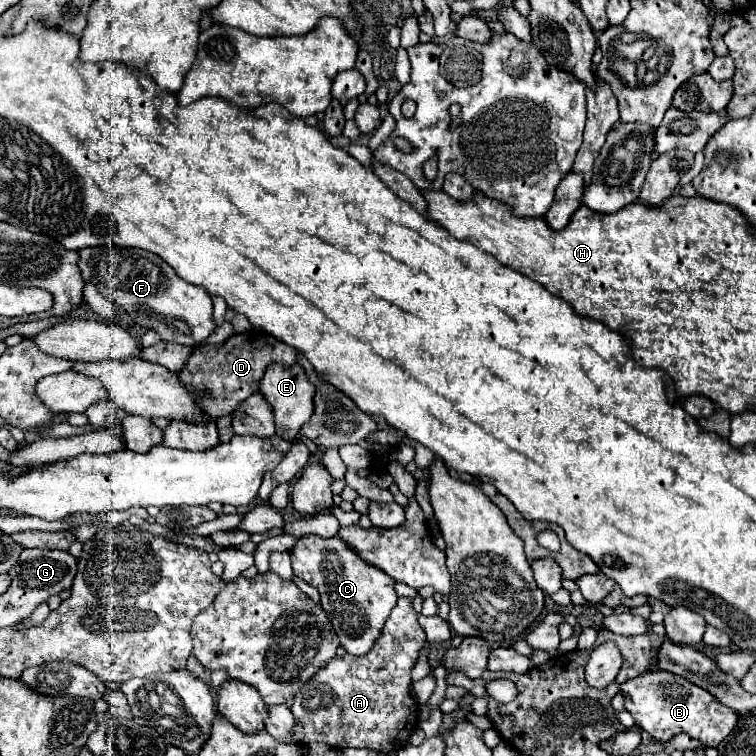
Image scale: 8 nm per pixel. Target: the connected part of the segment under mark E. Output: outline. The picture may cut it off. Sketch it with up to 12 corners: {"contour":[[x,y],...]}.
{"contour":[[274,363],[260,391],[276,435],[294,441],[314,411],[314,385],[300,365]]}

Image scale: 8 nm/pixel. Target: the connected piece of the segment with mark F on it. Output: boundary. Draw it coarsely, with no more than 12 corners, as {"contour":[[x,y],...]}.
{"contour":[[78,253],[84,281],[164,341],[216,331],[212,297],[158,255]]}

